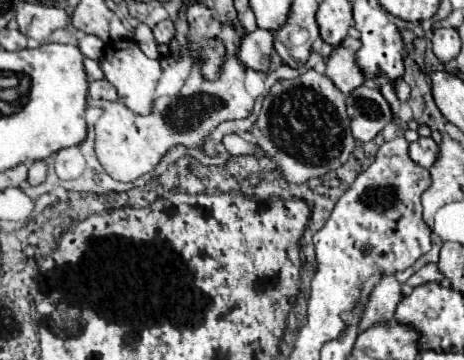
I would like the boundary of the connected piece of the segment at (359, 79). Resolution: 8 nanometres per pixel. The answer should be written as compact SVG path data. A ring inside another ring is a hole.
M347 36L341 46L333 48L331 56L325 60L327 70L325 74L333 80L333 84L343 92L349 94L355 88L359 88L365 82L365 72L359 68L355 54L359 50L361 42Z

